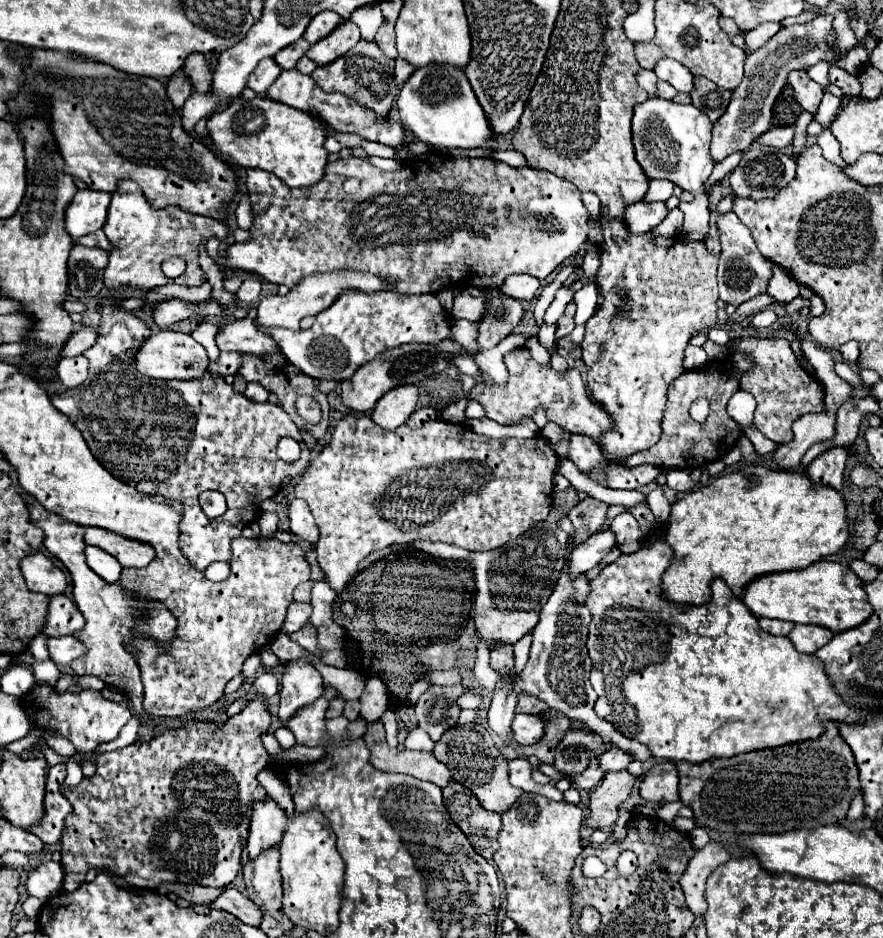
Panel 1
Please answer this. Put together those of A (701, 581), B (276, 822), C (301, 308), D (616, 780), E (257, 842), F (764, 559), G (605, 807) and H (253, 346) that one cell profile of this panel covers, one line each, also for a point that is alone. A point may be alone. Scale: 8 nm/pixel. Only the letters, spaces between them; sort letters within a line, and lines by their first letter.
A F
B E
C
D G
H

